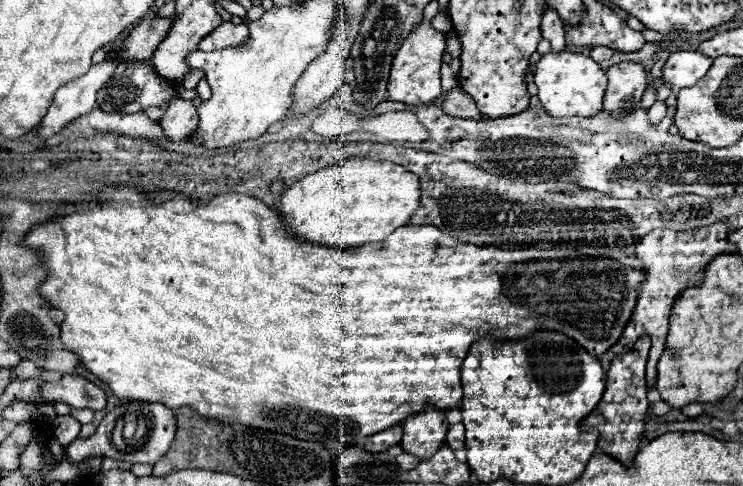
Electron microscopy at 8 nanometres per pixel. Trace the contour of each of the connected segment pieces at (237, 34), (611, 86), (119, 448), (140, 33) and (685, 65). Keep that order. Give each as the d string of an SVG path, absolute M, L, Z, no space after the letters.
M222 22L218 28L214 28L208 36L204 36L198 44L200 50L220 50L226 46L236 46L248 40L248 26L246 24L234 24L234 22Z
M618 62L608 68L608 88L604 94L604 112L624 118L634 112L648 86L646 70L636 62Z
M126 402L114 410L110 410L100 422L98 430L90 438L76 438L70 446L66 446L66 458L72 464L80 464L90 458L116 458L130 464L150 464L154 466L170 448L176 434L176 416L164 404L150 402Z
M144 18L124 40L124 60L150 60L160 42L168 36L172 18Z
M672 52L662 68L662 80L678 90L688 88L698 84L710 66L712 60L708 60L708 56L700 56L700 52Z

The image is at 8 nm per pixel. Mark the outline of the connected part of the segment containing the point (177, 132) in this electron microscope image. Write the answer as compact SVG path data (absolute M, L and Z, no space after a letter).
M178 96L178 98L170 100L168 104L170 104L170 108L160 118L164 134L170 140L180 140L180 138L192 136L198 128L198 110L192 104L192 100L184 100Z

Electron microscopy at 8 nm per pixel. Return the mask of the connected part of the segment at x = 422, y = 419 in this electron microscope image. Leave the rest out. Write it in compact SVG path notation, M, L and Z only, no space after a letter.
M426 406L422 412L410 414L404 420L404 452L414 454L420 460L430 458L432 452L436 452L436 448L440 448L440 444L444 442L448 426L450 424L446 420L446 412L442 412L440 408Z

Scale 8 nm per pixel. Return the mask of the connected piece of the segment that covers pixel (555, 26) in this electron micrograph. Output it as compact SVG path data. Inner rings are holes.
M546 8L542 16L542 36L552 44L552 50L564 50L564 28L558 12L554 8Z

